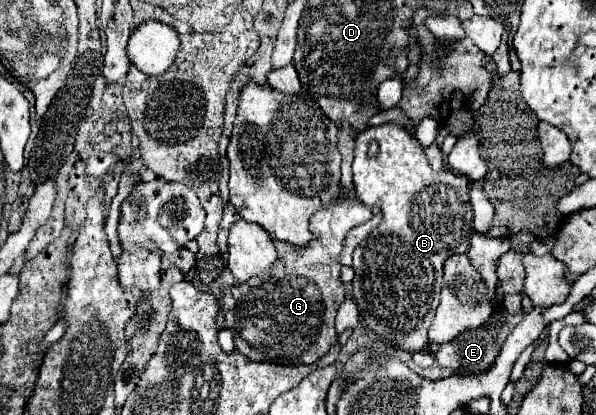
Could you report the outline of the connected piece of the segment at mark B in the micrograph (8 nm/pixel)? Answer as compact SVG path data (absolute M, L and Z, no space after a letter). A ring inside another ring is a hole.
M383 123L379 127L363 129L355 139L353 183L359 199L365 205L377 205L383 213L381 223L353 253L353 301L363 313L363 323L379 339L389 341L403 351L421 351L427 345L427 329L439 305L443 263L455 253L467 253L473 237L473 209L469 203L469 177L433 171L427 163L425 151L409 131L397 123ZM369 143L377 143L377 155L367 155Z

